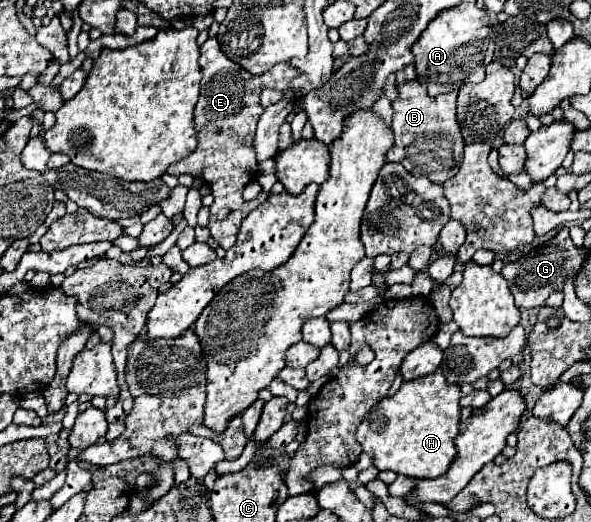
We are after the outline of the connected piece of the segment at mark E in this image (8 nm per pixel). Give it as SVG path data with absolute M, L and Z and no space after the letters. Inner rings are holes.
M210 37L202 47L200 47L200 69L202 69L202 91L200 99L194 109L194 125L196 125L196 137L198 137L198 149L184 157L182 161L172 165L172 171L168 167L170 175L192 175L204 179L214 195L214 205L212 215L210 215L210 233L214 241L222 249L230 249L236 243L236 235L240 229L240 223L244 217L254 209L254 207L242 207L240 199L244 187L258 175L258 163L254 157L254 131L258 117L262 115L262 105L260 105L260 93L264 87L272 89L282 89L286 91L290 87L290 79L296 75L296 69L288 63L280 63L272 67L268 73L272 75L250 75L242 67L238 67L234 61L230 61L222 49L216 37Z

